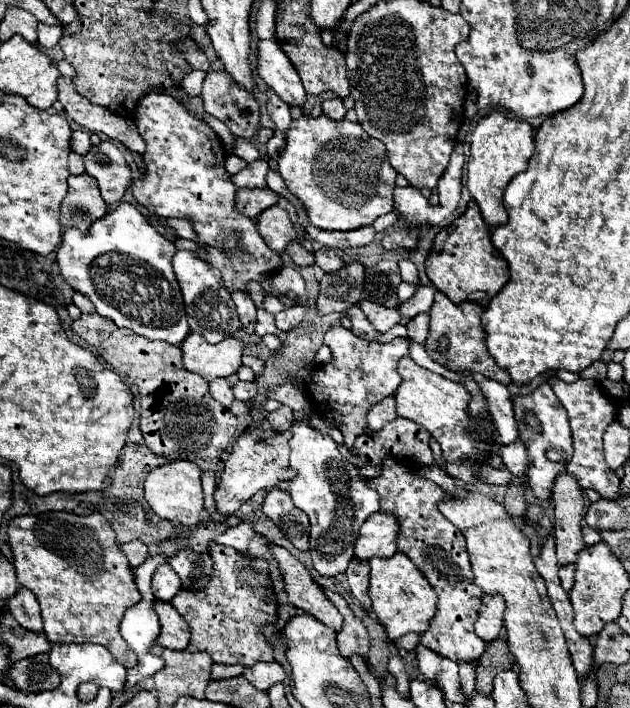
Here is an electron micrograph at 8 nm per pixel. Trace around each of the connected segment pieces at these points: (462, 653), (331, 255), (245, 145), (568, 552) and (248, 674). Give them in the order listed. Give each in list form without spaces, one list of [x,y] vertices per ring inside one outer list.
[[[393,455],[383,461],[381,477],[371,479],[369,485],[377,489],[381,497],[381,511],[395,513],[399,517],[399,551],[419,565],[439,595],[437,613],[431,619],[429,629],[421,635],[421,643],[451,661],[479,659],[485,649],[485,641],[473,633],[473,625],[477,621],[483,591],[473,583],[463,535],[437,509],[437,503],[445,497],[443,489],[433,481],[415,475],[411,463],[399,463]]]
[[[319,249],[319,251],[315,251],[315,261],[317,261],[317,265],[319,265],[325,273],[339,271],[339,269],[345,265],[343,259],[341,259],[333,249]]]
[[[239,137],[235,139],[231,153],[233,153],[233,155],[237,155],[237,157],[241,157],[241,159],[243,159],[243,161],[247,161],[247,163],[253,163],[255,159],[259,159],[259,157],[261,157],[261,153],[259,153],[259,149],[255,147],[255,143],[245,141],[245,139],[239,139]]]
[[[563,473],[553,485],[553,533],[557,545],[559,565],[573,563],[577,553],[585,547],[581,537],[581,521],[585,513],[585,497],[579,481]]]
[[[271,661],[271,663],[255,663],[253,667],[245,667],[243,677],[249,683],[253,683],[257,689],[267,691],[271,685],[275,685],[277,681],[283,681],[287,675],[277,661]]]

